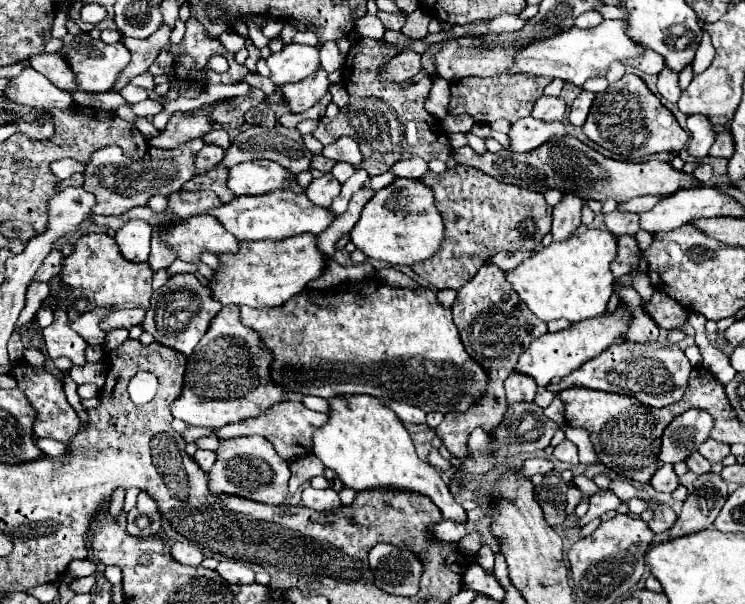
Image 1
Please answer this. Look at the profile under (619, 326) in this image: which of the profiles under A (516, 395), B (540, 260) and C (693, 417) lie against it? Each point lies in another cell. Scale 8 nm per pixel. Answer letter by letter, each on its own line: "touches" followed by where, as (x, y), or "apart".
A: touches (526, 376)
B: touches (588, 318)
C: apart

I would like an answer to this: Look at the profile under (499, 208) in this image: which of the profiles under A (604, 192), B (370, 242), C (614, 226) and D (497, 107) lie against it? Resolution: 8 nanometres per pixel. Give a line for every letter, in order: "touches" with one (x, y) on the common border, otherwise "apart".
A: touches (498, 179)
B: touches (438, 216)
C: apart
D: apart

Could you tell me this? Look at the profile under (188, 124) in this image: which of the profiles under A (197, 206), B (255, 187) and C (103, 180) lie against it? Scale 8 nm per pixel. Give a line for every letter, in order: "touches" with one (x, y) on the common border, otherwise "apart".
A: apart
B: apart
C: touches (174, 147)

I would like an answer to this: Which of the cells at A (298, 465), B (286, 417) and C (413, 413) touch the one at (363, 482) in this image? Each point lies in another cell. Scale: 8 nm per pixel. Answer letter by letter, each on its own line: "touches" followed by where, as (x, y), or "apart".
A: touches (318, 459)
B: touches (315, 430)
C: touches (395, 413)

